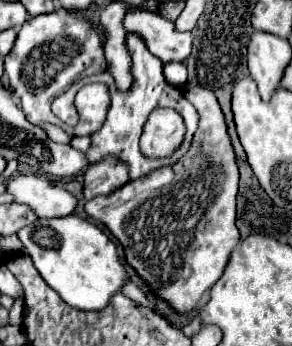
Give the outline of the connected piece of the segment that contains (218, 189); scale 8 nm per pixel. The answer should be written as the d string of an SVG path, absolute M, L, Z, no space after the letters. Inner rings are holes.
M186 86L186 98L198 110L198 129L190 150L174 166L160 168L160 172L150 172L144 178L126 182L118 190L106 196L96 196L86 202L86 212L108 226L108 230L122 242L126 262L152 286L152 290L174 306L180 314L190 314L202 294L222 276L234 246L240 240L236 228L236 194L238 194L238 164L236 154L228 136L228 126L224 112L212 90L202 86Z

